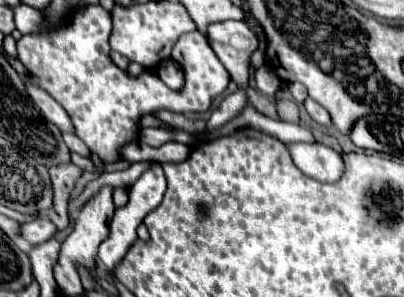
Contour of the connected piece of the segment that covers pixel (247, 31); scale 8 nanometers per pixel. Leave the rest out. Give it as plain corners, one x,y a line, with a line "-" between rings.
222,21
208,27
208,41
240,89
248,89
250,57
258,47
254,31
244,21

